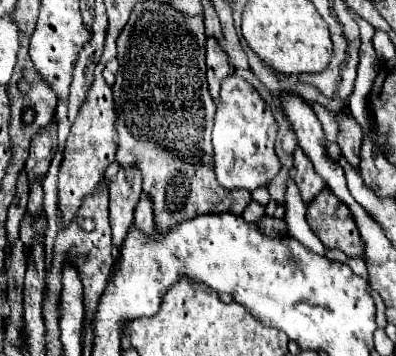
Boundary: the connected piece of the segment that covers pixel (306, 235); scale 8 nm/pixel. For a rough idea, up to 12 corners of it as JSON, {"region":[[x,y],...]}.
{"region":[[288,181],[288,231],[308,249],[325,255],[326,247],[306,223],[306,205],[296,183]]}

